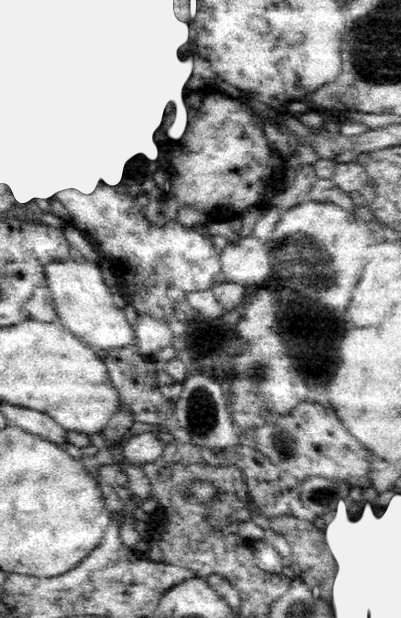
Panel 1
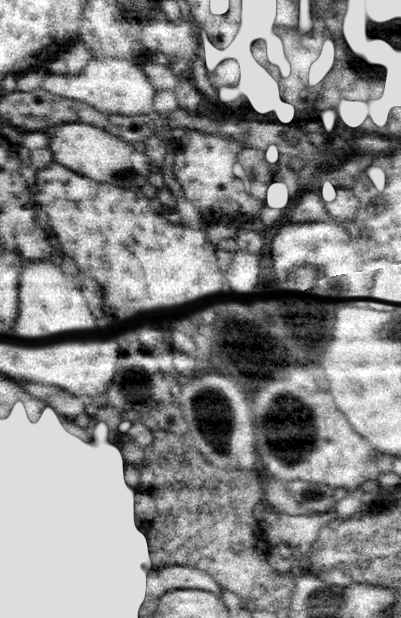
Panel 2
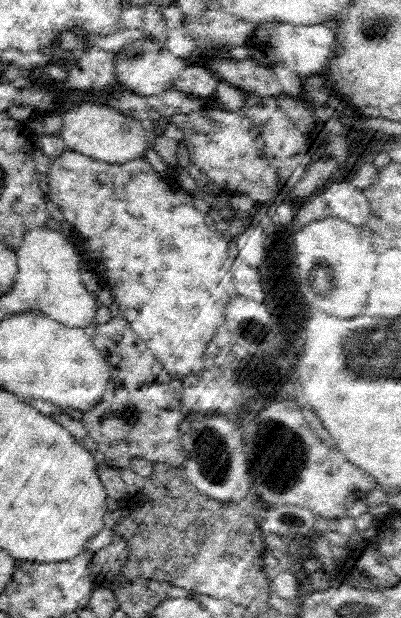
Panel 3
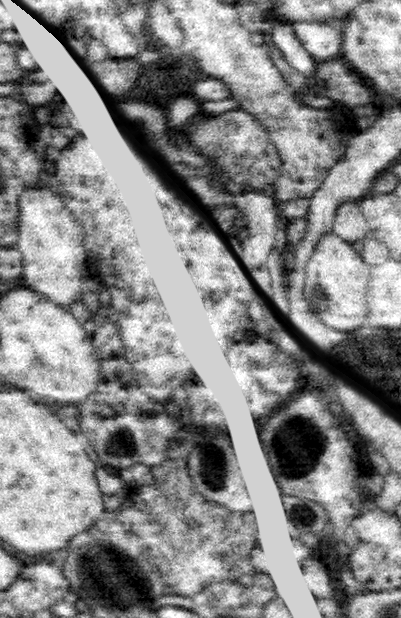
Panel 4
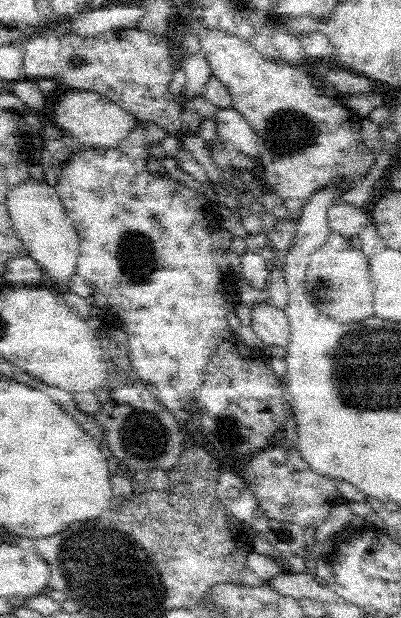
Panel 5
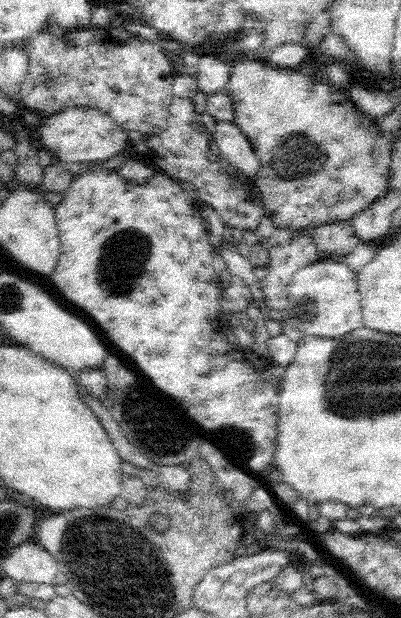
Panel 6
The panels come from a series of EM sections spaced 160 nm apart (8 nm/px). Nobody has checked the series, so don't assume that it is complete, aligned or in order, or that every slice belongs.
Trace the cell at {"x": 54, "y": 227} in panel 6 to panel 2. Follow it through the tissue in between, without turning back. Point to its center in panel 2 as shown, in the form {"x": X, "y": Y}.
{"x": 50, "y": 309}

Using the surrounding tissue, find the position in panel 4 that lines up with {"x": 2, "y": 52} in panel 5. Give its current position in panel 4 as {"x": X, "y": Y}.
{"x": 4, "y": 43}

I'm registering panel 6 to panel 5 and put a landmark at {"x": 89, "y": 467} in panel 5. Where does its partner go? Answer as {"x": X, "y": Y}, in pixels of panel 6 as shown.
{"x": 96, "y": 457}

